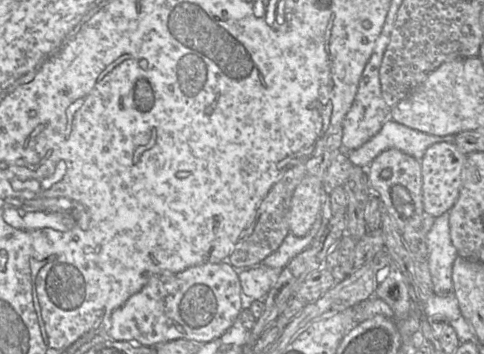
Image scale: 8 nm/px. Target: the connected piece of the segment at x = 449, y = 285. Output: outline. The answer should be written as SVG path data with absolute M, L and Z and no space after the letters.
M449 212L436 217L426 234L427 262L436 295L453 293L452 269L458 256L450 236Z

